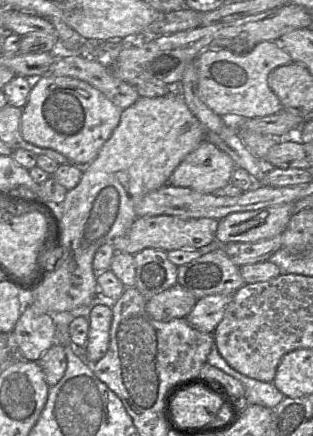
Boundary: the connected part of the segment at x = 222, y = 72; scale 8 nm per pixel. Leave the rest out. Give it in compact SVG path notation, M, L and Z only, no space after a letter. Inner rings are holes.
M273 41L260 42L244 55L226 49L204 50L196 58L199 97L211 111L229 120L236 128L240 120L276 114L283 107L270 89L268 77L273 70L292 61L280 44Z

